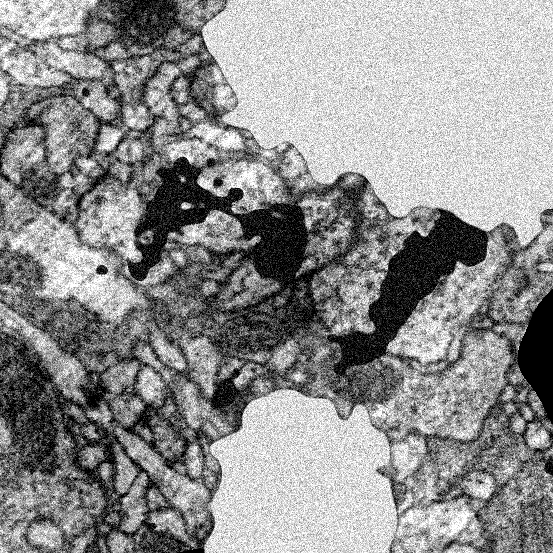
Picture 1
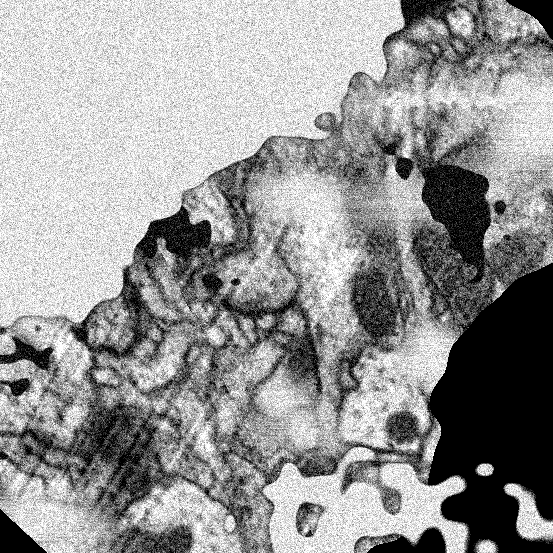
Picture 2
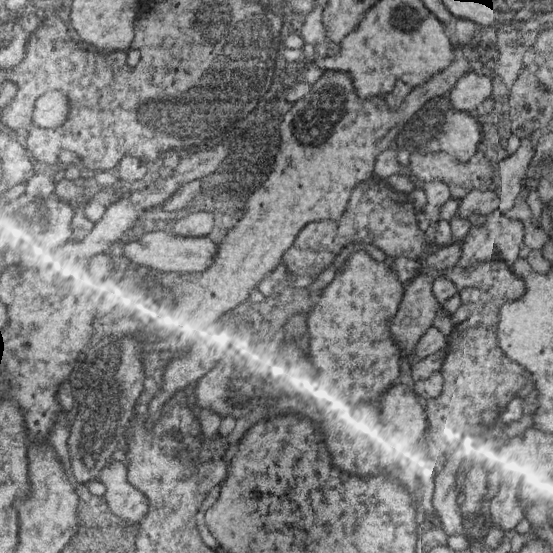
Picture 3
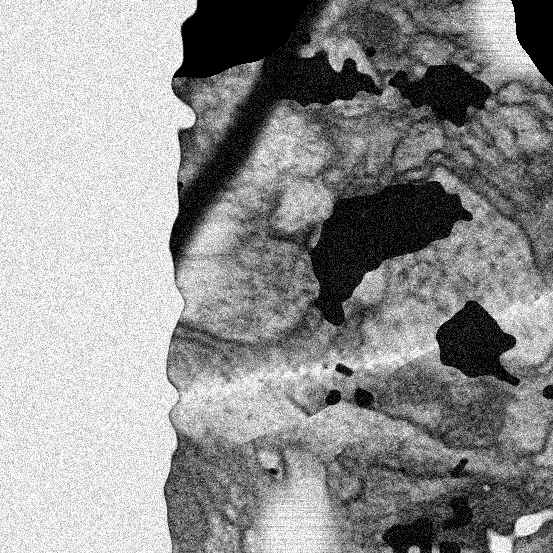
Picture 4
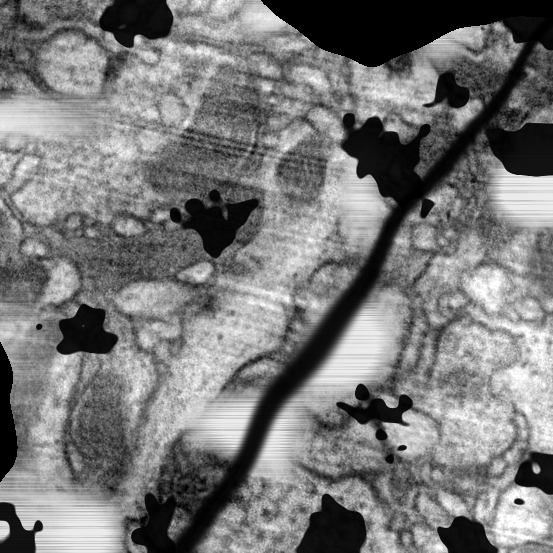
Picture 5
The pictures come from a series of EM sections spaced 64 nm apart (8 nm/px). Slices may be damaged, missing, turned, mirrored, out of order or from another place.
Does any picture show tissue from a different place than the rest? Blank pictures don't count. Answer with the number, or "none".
none

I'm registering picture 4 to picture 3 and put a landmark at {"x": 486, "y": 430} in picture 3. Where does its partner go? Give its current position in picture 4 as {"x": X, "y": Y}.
{"x": 320, "y": 112}

